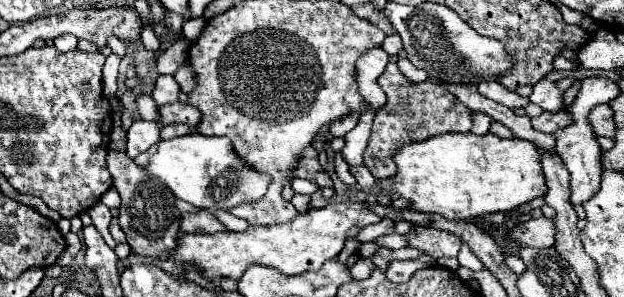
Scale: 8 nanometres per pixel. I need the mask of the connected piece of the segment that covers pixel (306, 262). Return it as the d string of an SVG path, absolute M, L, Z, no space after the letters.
M363 201L329 203L323 209L309 209L305 213L299 213L293 221L285 225L271 225L271 227L259 225L259 227L247 229L245 233L233 233L233 231L221 231L213 235L189 233L177 241L177 249L173 251L173 257L163 263L155 257L141 257L141 255L131 253L121 265L129 267L133 263L155 263L167 273L175 277L183 277L181 261L187 261L187 263L195 263L203 271L203 275L211 281L217 281L221 277L239 279L249 265L277 267L285 275L297 275L303 271L319 269L327 259L335 259L345 245L349 229L353 227L363 229L365 225L379 223L379 221L381 217L377 217L369 209L369 205Z

